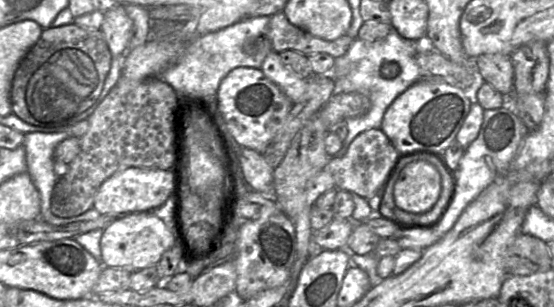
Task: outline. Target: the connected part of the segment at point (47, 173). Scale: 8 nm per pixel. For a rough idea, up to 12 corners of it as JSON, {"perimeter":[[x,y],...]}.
{"perimeter":[[66,132],[24,135],[27,172],[40,194],[40,217],[56,226],[95,220],[93,207],[81,215],[52,212],[54,151]]}

